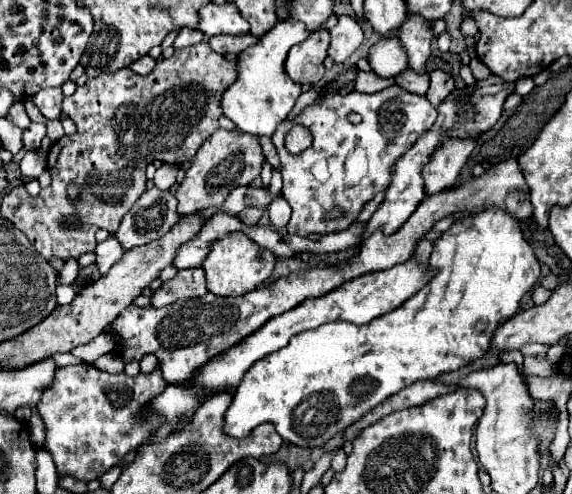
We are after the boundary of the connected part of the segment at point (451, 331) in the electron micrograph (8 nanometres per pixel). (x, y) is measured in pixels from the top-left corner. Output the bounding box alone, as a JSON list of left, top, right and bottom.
[223,209,541,449]

